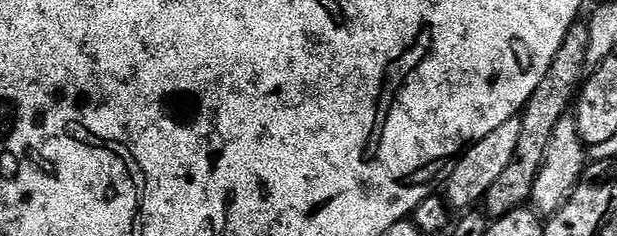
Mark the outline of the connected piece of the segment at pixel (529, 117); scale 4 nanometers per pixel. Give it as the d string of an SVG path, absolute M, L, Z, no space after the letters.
M578 21L566 33L558 53L554 53L554 61L550 69L546 69L546 77L542 77L542 85L534 89L530 101L519 116L522 133L518 136L518 149L514 149L514 157L510 157L510 165L506 165L498 181L494 181L494 185L490 185L490 189L484 194L482 211L489 220L501 219L506 213L525 206L531 200L534 181L538 177L540 167L544 164L546 145L550 145L550 137L558 121L569 114L570 106L577 98L578 88L585 78L588 67L586 49L589 45L590 33L587 22Z

